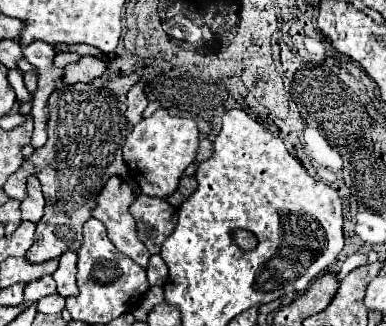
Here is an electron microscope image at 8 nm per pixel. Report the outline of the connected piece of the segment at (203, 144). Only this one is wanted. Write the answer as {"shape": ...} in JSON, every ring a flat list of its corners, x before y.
{"shape":[[200,135,200,151,198,151,198,155,196,155,196,161,200,163,202,159,208,159,208,157,212,157,212,141,208,139,208,135]]}

